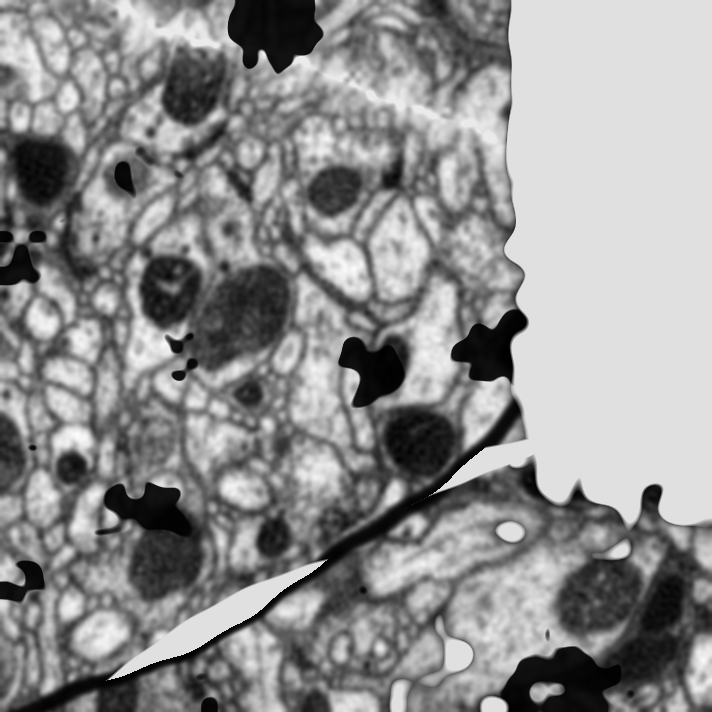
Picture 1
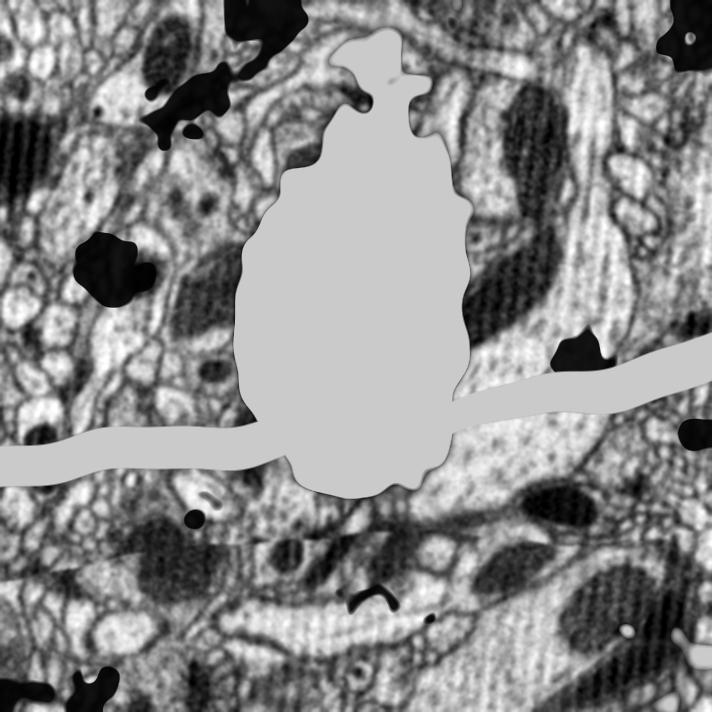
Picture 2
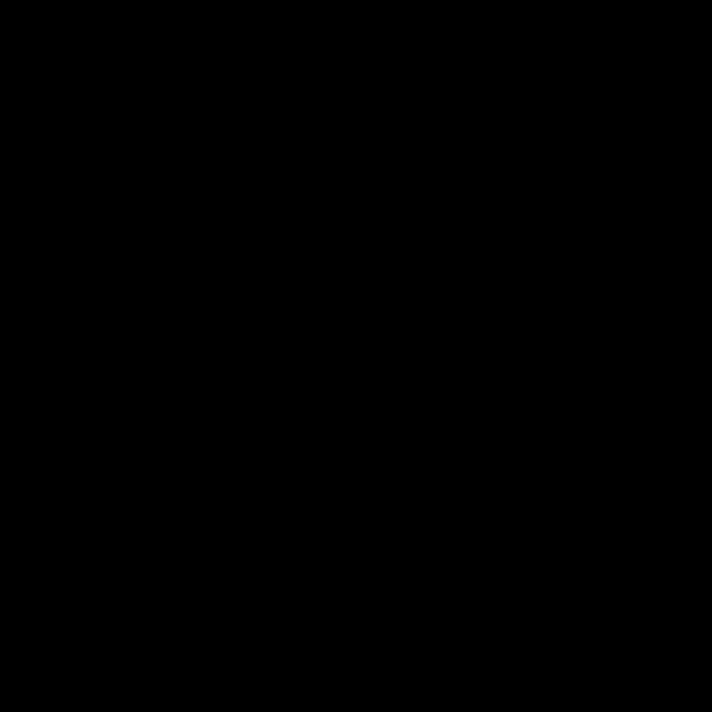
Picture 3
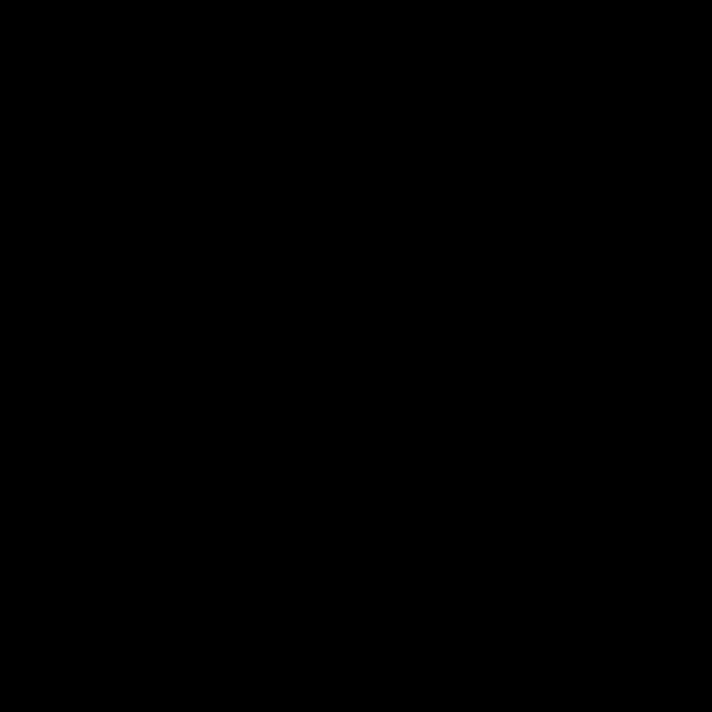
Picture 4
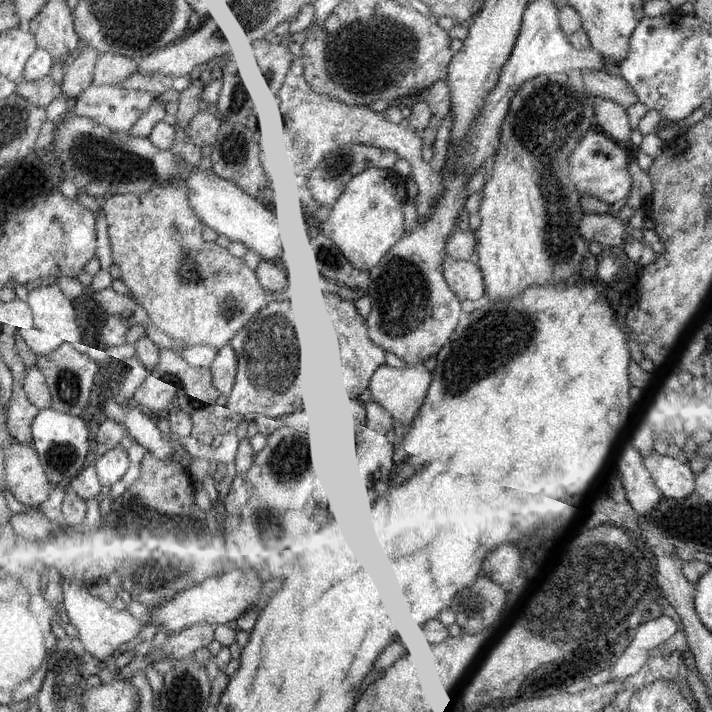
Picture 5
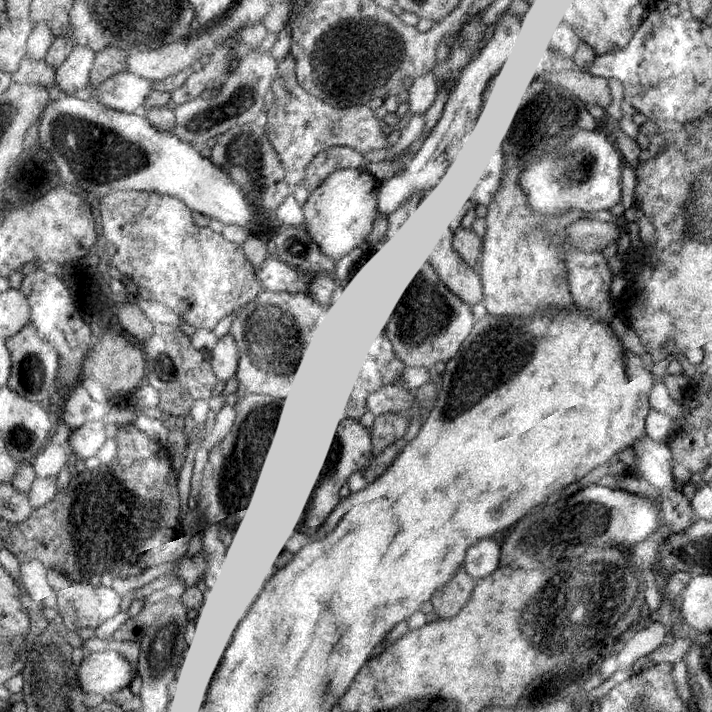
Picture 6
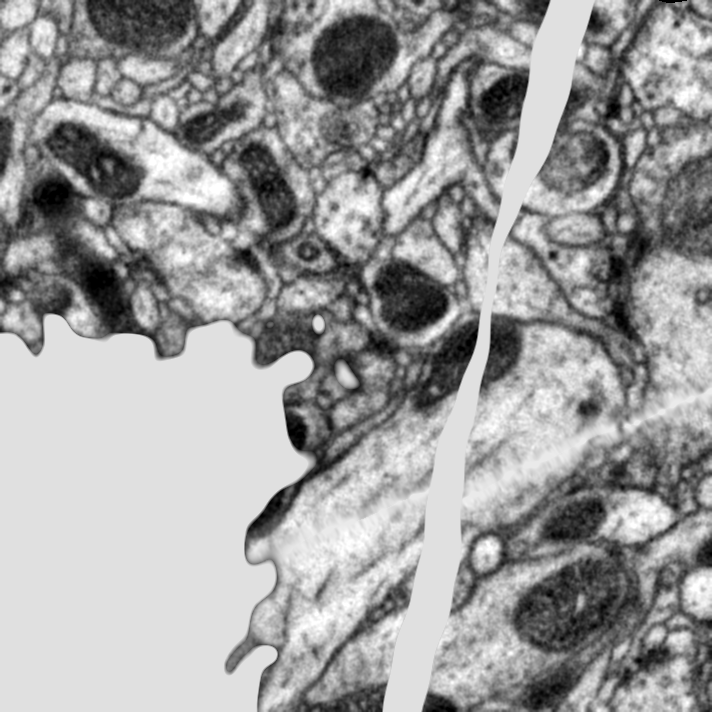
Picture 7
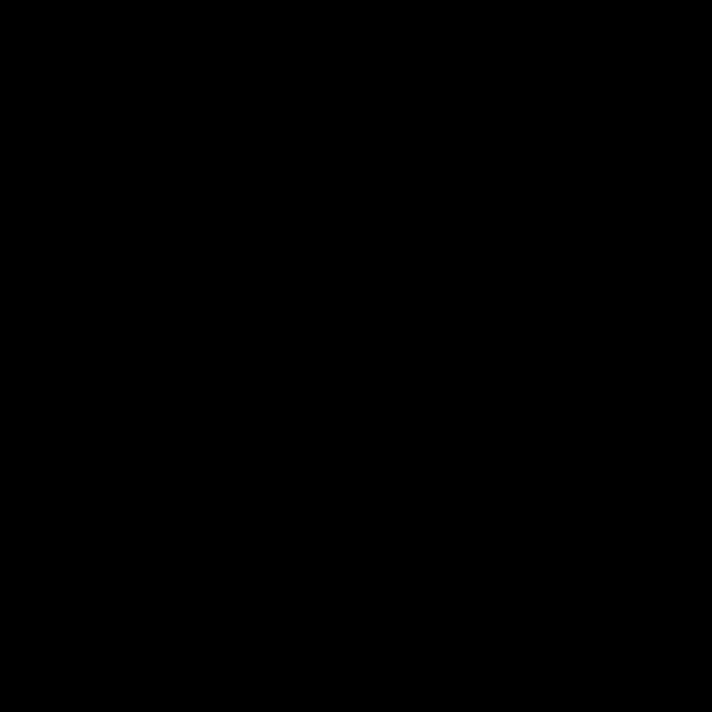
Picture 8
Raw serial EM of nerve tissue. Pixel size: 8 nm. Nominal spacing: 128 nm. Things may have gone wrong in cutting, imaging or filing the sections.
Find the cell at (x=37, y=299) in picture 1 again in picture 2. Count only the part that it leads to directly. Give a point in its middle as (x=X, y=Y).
(x=20, y=305)

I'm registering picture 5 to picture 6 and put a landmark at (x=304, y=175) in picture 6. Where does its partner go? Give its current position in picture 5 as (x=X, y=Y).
(x=324, y=174)

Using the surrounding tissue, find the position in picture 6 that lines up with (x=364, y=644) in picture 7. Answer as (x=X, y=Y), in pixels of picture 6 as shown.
(x=398, y=656)

